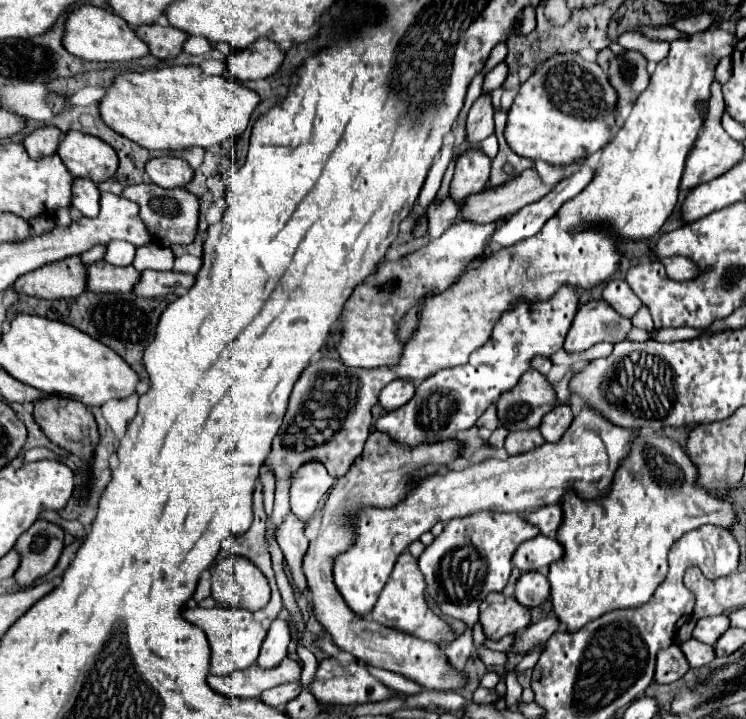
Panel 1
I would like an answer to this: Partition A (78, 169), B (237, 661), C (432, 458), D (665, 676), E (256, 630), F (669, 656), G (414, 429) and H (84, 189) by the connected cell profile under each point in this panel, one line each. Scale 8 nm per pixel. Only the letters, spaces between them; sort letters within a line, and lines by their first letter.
A
B E
C
D F
G
H

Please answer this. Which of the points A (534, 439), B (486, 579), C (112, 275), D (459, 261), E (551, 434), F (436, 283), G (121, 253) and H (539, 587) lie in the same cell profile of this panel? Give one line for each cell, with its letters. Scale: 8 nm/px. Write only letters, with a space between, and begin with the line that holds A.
A
B
C
D F
E
G
H

